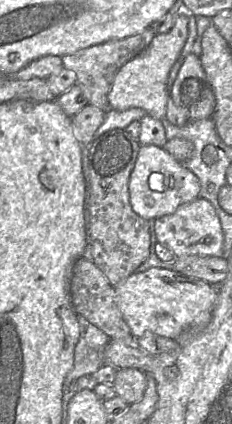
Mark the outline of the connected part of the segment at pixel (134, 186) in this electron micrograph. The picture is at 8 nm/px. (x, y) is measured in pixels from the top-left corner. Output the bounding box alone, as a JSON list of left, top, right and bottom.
[128,145,200,221]

